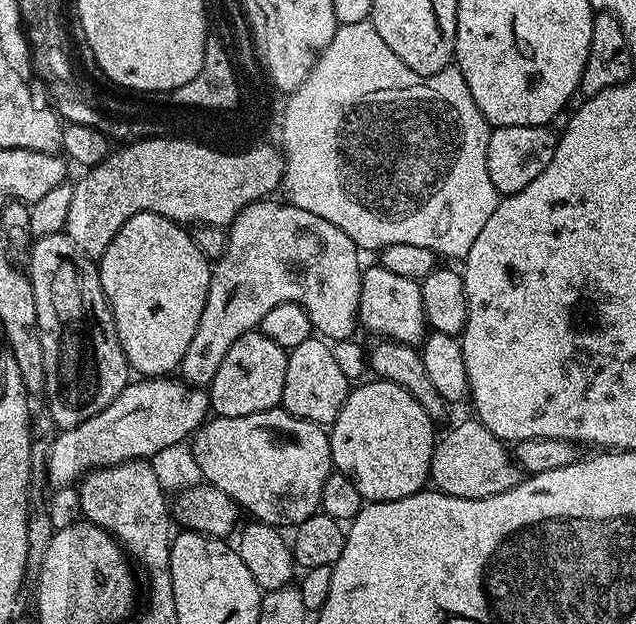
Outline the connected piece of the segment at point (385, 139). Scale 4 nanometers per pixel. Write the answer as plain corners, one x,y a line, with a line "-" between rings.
367,20
356,24
341,24
316,60
312,72
308,72
305,80
287,98
290,99
286,102
286,110
280,114
286,121
286,148
289,150
286,174
286,189
289,193
285,201
296,208
304,208
304,212
313,212
328,220
328,224
336,224
336,228
351,238
362,252
380,252
392,244
416,244
416,248
428,248
441,257
443,254
446,258
465,259
476,236
480,236
484,224
488,224
488,216
496,212
500,195
496,188
492,188
486,167
488,136
492,127
480,108
476,108
476,100
472,100
472,92
468,92
468,84
464,84
464,76
458,71
457,65
446,66
432,76
420,76
412,72
412,68
408,68
408,64
404,64
404,60
400,60
400,56
396,56
388,44
384,44
384,40
380,40
380,32
376,32
373,22

